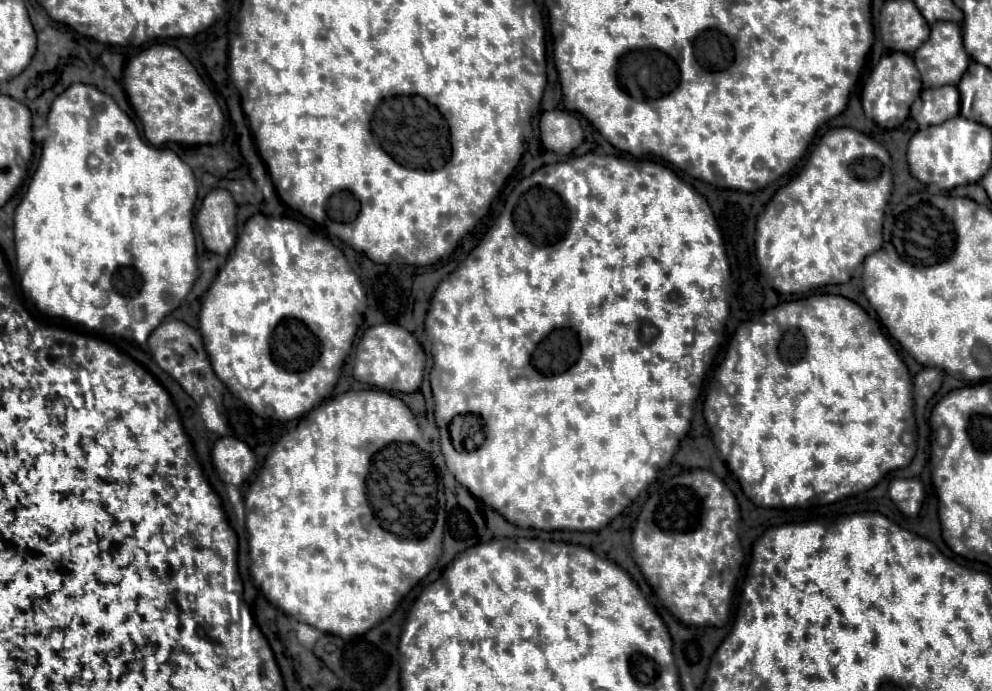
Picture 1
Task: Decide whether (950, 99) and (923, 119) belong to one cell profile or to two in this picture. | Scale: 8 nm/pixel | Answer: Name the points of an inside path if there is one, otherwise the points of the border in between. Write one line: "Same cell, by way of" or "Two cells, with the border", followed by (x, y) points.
Same cell, by way of (941, 116)

